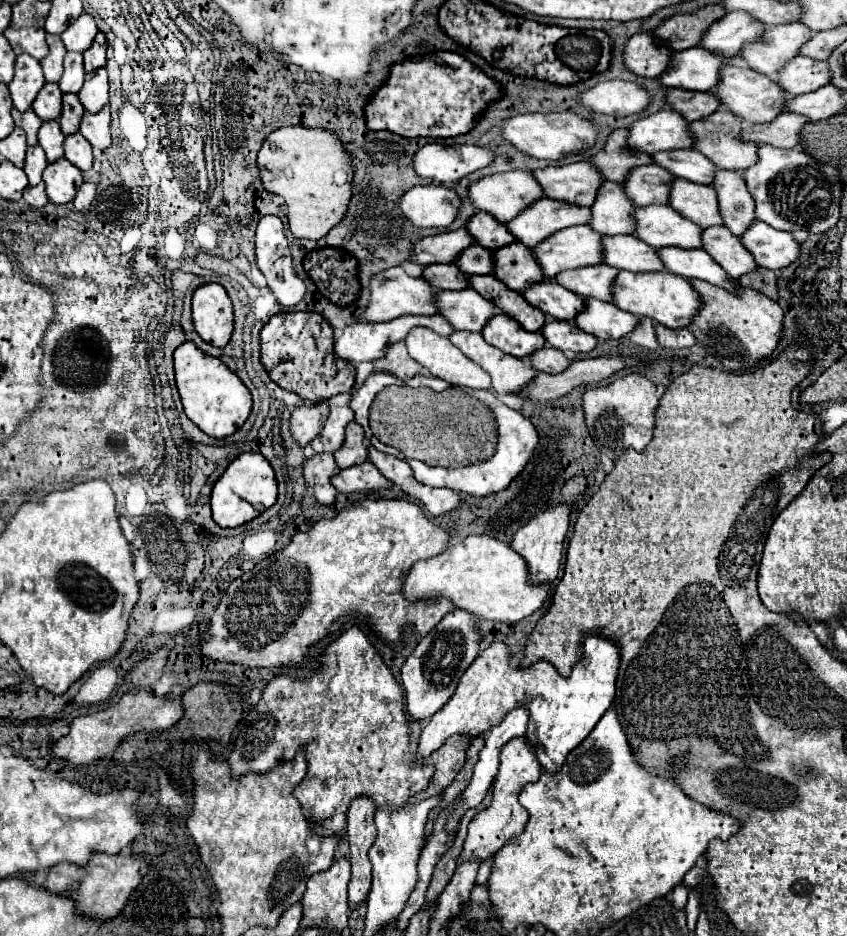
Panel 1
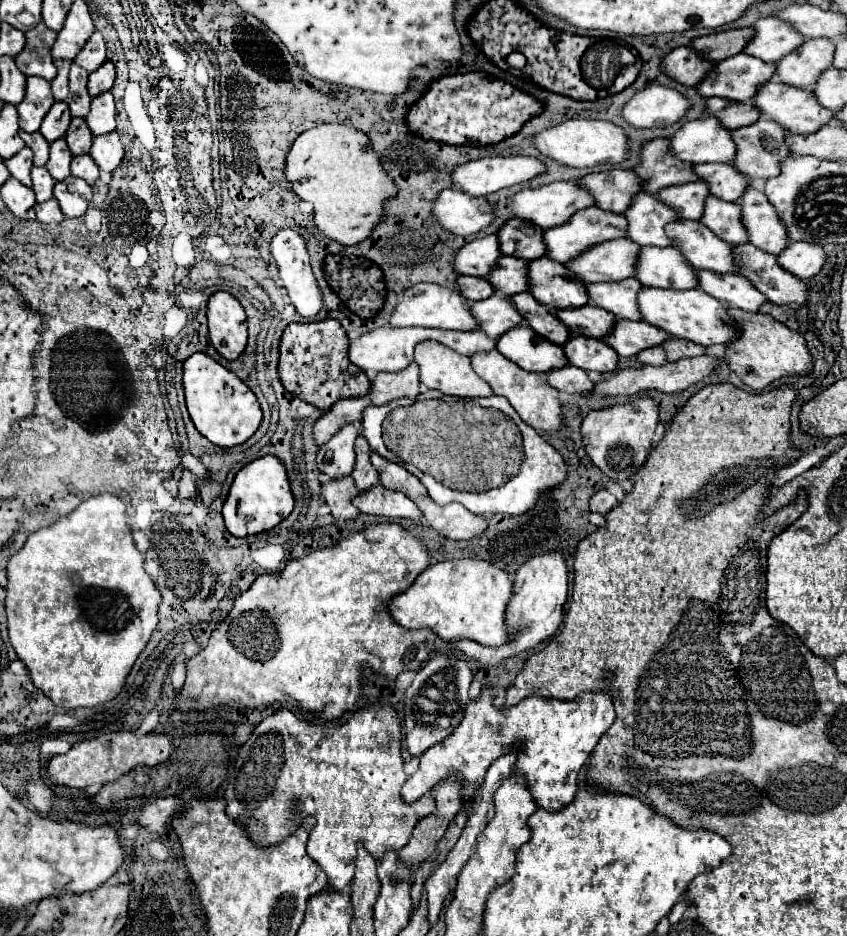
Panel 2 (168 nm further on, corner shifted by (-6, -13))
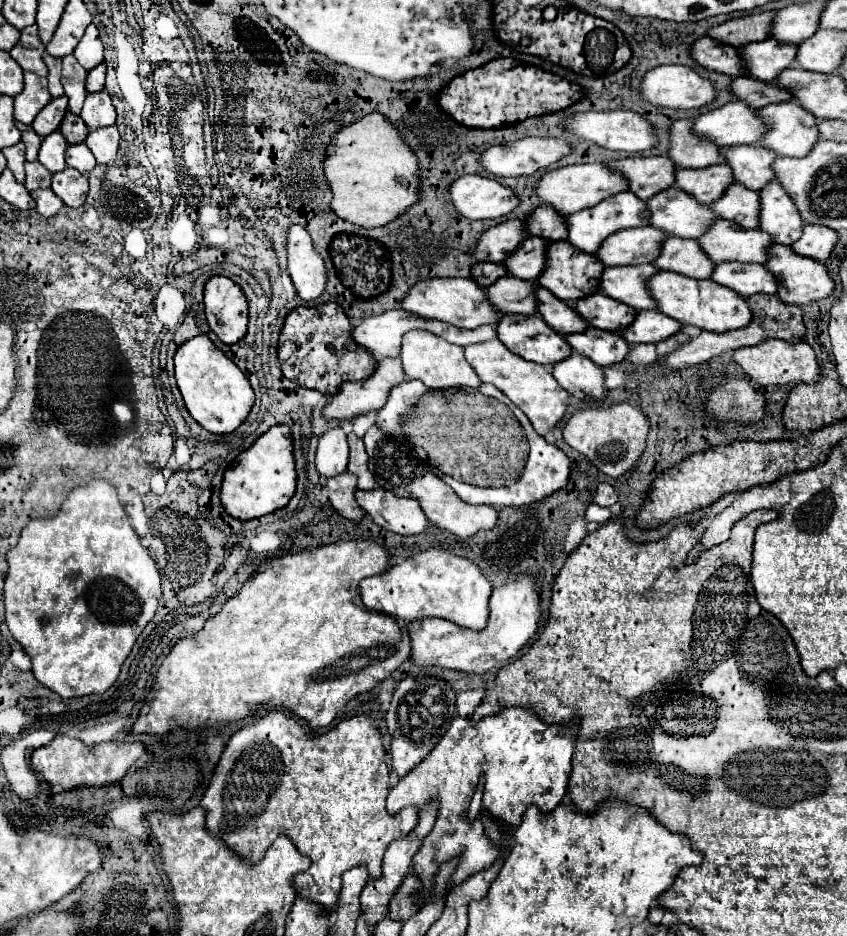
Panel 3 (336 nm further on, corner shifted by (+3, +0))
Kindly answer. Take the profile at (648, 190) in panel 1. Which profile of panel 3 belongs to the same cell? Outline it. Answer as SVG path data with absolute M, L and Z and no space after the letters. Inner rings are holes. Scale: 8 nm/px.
M715 164L707 168L681 168L675 174L675 186L689 192L701 204L711 204L723 196L723 192L731 186L733 172L729 164Z

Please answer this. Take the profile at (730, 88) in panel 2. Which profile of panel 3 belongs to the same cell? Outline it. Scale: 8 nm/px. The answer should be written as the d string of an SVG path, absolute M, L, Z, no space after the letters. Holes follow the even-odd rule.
M769 38L755 44L747 44L741 48L741 52L743 60L747 62L749 76L771 82L779 76L779 72L793 64L797 46Z

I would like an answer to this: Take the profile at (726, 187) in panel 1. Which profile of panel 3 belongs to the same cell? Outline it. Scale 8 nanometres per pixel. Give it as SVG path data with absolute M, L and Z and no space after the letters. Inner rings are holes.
M779 182L767 184L761 192L759 228L769 232L777 244L793 244L803 234L803 218L795 208L791 196Z

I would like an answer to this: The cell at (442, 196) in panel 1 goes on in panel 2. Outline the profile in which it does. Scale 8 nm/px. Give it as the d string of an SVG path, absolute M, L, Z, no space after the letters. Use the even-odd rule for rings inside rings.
M444 189L432 203L434 221L448 233L474 235L490 225L494 211L486 197L470 197L458 189Z

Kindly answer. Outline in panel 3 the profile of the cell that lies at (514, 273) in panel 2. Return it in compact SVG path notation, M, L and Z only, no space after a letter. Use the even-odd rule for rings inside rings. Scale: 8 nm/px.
M539 236L527 238L521 248L505 260L509 274L523 280L537 280L539 272L543 272L543 250L547 250L547 244L551 242L539 240Z

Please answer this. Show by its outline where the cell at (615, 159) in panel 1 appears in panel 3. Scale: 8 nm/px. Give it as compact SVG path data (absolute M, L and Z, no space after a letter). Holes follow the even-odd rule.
M675 120L671 126L669 158L677 168L705 168L725 162L719 146L711 144L711 140L699 140L699 136L691 132L691 124L693 120Z

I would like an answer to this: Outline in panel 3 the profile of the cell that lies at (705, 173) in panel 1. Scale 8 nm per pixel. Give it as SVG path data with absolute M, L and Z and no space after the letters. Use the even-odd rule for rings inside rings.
M725 146L721 148L721 156L725 156L727 164L731 164L735 182L749 190L759 190L763 184L775 180L771 164L777 156L763 146Z

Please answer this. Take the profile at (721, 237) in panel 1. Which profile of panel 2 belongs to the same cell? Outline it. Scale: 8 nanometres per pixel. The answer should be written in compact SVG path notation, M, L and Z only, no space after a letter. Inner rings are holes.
M744 243L740 245L740 265L744 265L744 269L740 269L738 275L744 275L752 283L756 283L756 287L768 297L768 301L790 307L804 305L808 301L806 283L784 271L778 265L776 255L764 253L762 249Z

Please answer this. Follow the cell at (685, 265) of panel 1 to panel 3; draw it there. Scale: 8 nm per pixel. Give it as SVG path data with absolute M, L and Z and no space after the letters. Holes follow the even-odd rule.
M717 264L711 278L717 284L723 284L723 286L731 288L745 298L749 298L753 294L759 294L759 292L763 292L763 294L775 294L777 292L777 278L763 264Z

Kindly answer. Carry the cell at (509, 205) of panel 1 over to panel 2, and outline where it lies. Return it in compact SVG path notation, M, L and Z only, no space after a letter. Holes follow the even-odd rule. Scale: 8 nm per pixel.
M556 181L556 183L550 183L550 185L536 187L536 189L522 189L522 191L514 193L514 197L510 199L512 215L518 217L518 219L528 221L528 223L532 223L532 225L536 225L540 229L550 229L550 227L562 225L576 211L586 209L586 207L592 207L592 205L594 205L592 197L588 195L586 189L578 187L576 181Z

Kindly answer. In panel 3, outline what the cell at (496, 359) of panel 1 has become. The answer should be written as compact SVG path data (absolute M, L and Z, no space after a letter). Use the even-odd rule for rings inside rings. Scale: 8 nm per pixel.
M497 338L465 346L465 358L471 364L471 368L477 372L481 382L489 382L495 388L499 388L517 408L525 412L525 416L531 420L539 436L545 436L549 430L553 430L557 422L567 414L569 394L557 384L551 370L535 362L525 362L523 358L509 352L507 346L501 344Z

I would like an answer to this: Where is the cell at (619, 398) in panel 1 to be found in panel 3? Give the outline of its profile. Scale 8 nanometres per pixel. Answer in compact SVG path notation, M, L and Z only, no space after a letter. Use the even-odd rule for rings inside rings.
M623 402L609 410L587 408L575 412L563 428L563 438L573 450L587 456L603 474L617 478L625 474L629 468L633 468L633 464L643 454L647 432L649 432L649 420L641 414L641 410Z

